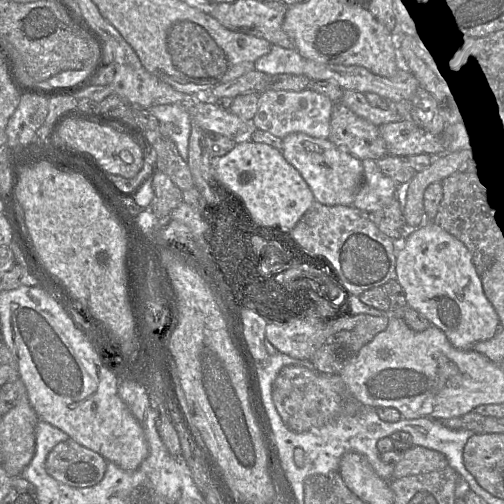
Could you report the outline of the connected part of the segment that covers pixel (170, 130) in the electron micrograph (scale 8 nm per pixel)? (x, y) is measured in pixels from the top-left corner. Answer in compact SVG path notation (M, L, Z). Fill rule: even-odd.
M165 104L149 108L159 122L158 134L173 141L180 156L187 162L191 118L186 105Z

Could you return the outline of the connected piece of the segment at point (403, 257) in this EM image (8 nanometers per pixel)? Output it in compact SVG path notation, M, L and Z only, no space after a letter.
M433 221L408 231L397 249L395 271L407 305L443 331L454 347L473 349L476 343L491 339L499 330L498 315L484 295L469 250Z

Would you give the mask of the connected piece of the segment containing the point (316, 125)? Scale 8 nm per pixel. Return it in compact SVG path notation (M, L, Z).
M266 89L260 93L258 110L251 120L251 128L268 132L280 139L291 133L328 139L333 105L328 97L310 89L301 92Z

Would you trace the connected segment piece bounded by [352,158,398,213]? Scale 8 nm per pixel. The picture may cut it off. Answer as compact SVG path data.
M361 160L364 169L364 181L355 195L352 206L366 211L376 211L388 205L396 196L398 184L384 175L376 160Z

